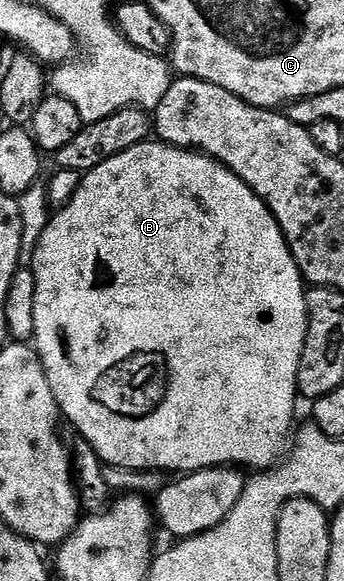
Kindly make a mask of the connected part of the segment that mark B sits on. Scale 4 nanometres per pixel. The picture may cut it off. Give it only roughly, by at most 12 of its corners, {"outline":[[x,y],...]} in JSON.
{"outline":[[108,157],[33,341],[106,466],[291,448],[307,282],[226,165]]}

